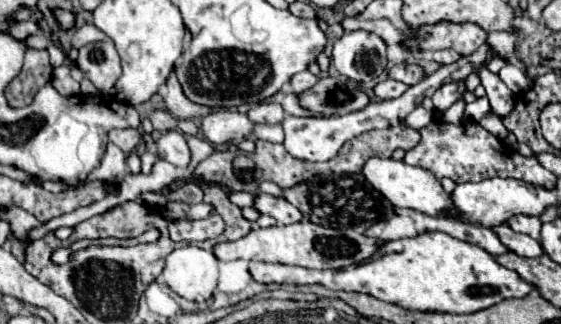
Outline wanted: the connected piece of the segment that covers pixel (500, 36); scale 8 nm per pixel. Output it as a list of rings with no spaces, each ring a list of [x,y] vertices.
[[[494,31],[488,35],[488,43],[492,45],[492,49],[496,49],[496,57],[504,57],[508,63],[520,63],[520,59],[516,57],[516,35],[510,31]]]

